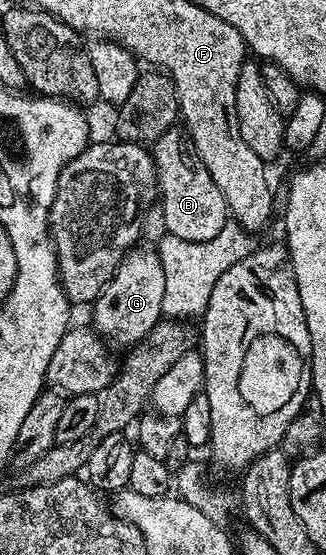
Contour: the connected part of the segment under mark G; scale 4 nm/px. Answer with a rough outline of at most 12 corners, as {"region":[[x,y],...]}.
{"region":[[134,246],[93,301],[91,324],[132,346],[163,319],[163,262]]}

